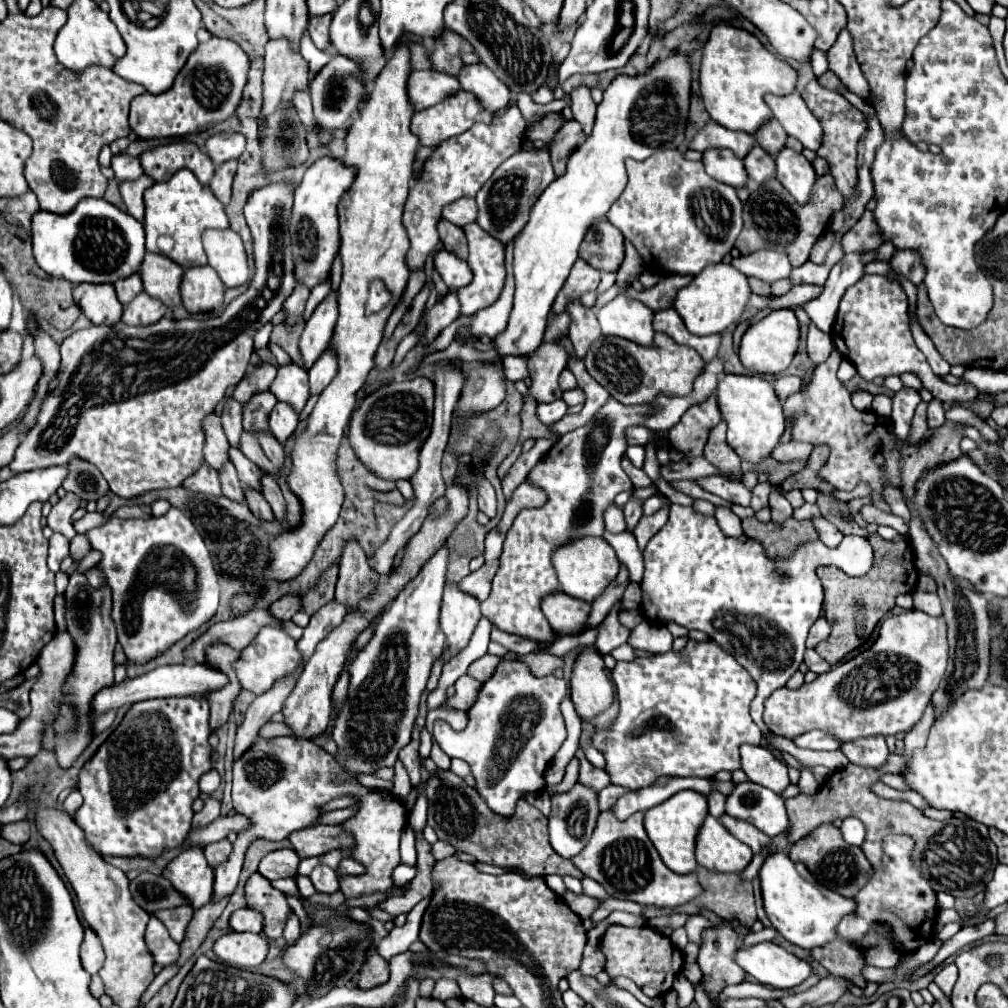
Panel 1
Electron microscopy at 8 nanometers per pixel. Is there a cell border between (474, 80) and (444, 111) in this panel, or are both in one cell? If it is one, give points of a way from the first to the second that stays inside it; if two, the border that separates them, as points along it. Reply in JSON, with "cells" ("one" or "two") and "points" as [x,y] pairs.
{"cells":"two","points":[[461,89],[475,94],[483,108],[494,113]]}

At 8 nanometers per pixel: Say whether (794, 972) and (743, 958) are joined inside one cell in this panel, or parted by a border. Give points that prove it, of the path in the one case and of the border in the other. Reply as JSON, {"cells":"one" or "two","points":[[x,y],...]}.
{"cells":"one","points":[[772,968]]}

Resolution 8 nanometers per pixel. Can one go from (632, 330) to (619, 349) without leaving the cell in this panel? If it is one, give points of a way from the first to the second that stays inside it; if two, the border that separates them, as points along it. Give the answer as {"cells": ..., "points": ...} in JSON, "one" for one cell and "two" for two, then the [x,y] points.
{"cells":"two","points":[[602,335],[618,336],[645,347],[653,345],[656,333]]}

